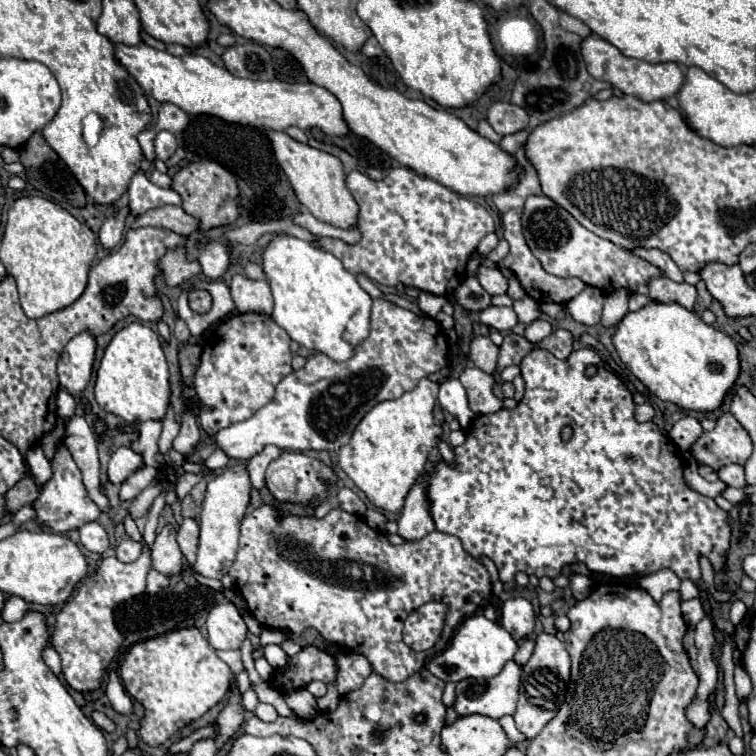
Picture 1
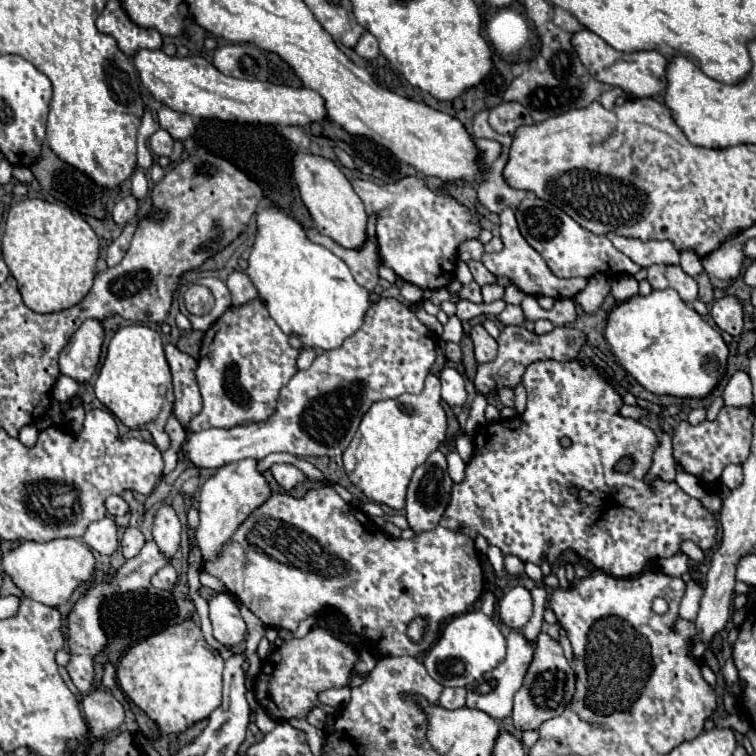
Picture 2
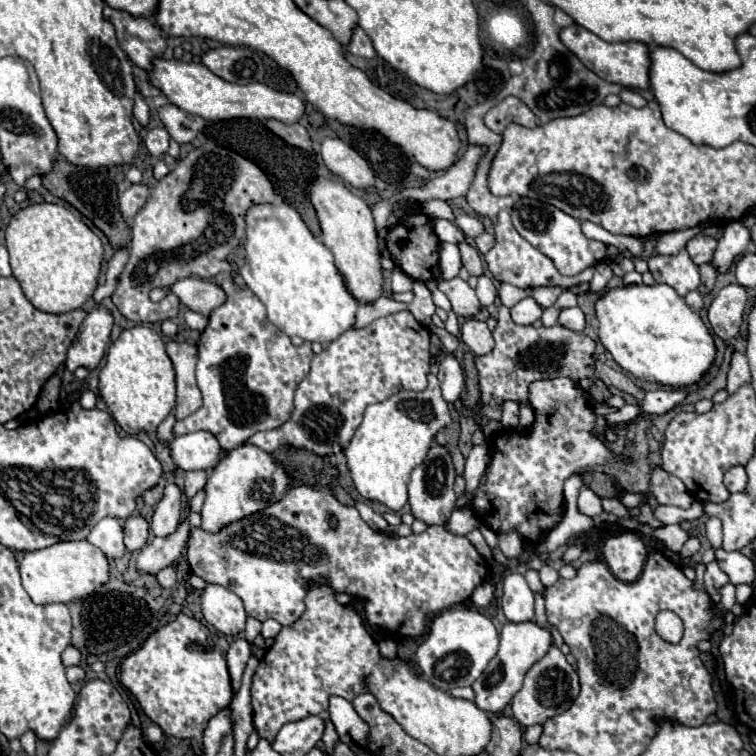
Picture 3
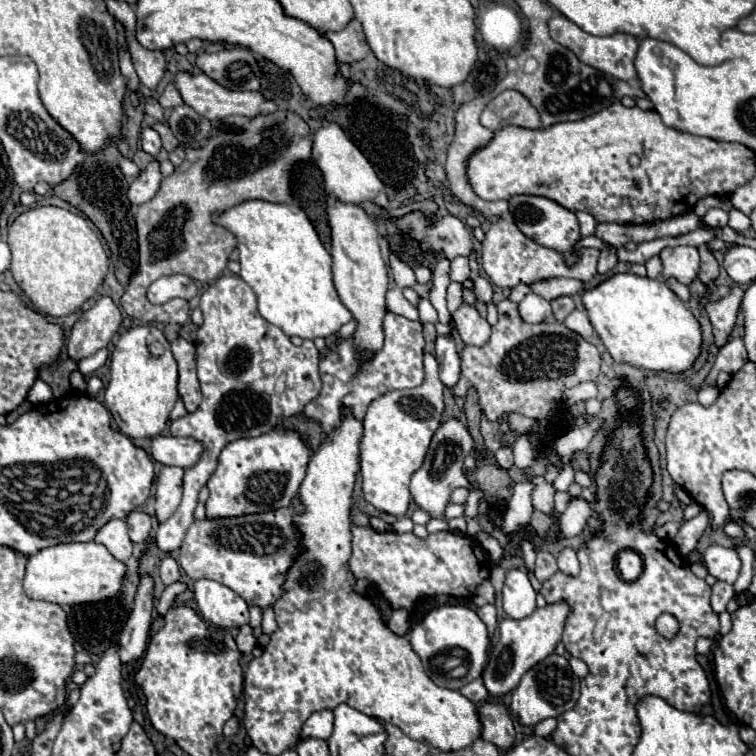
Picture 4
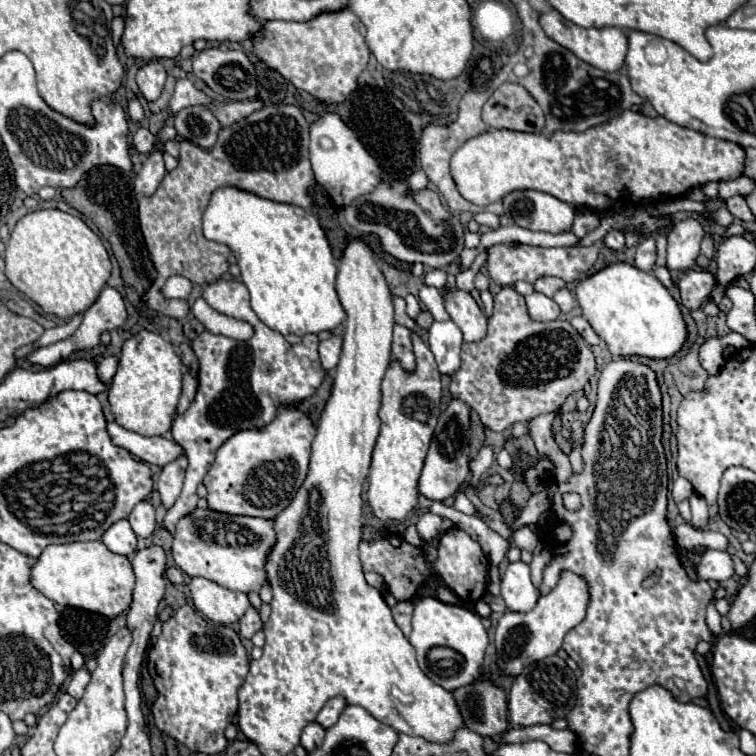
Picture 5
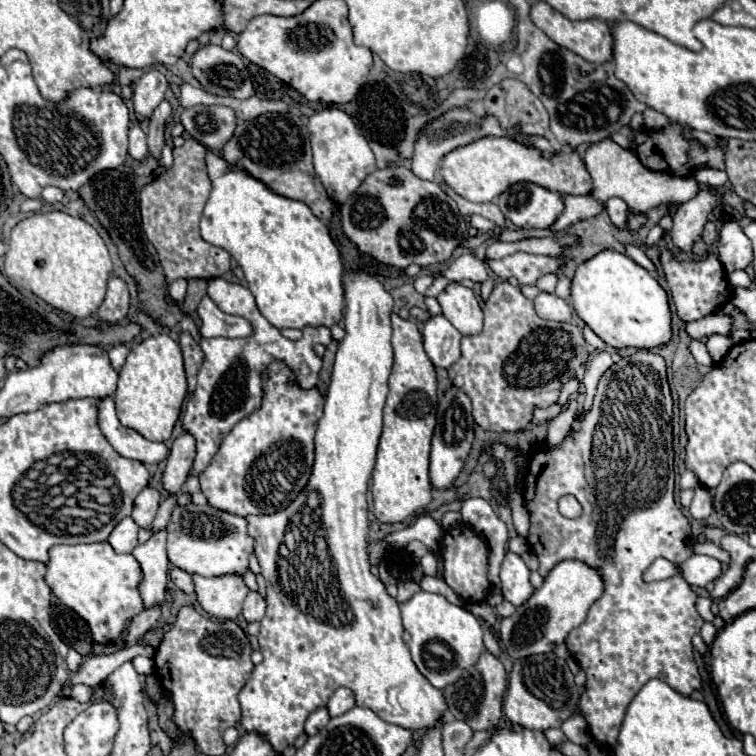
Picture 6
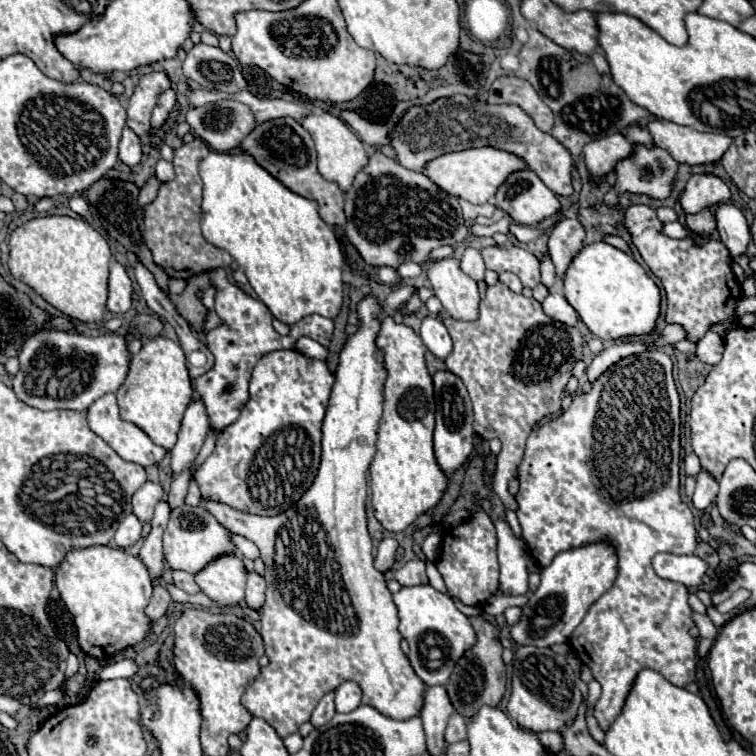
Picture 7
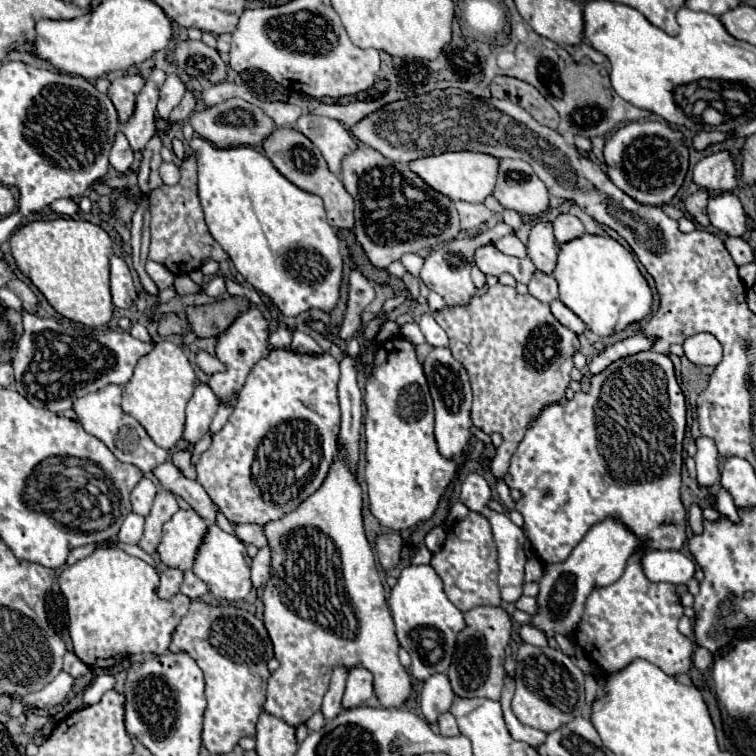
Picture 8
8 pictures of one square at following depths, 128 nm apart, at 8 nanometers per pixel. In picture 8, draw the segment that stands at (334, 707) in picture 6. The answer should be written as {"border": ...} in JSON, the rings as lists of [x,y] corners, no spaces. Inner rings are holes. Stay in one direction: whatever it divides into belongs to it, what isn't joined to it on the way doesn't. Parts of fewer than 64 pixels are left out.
{"border":[[[354,666],[348,674],[342,706],[346,710],[356,708],[356,706],[362,706],[362,702],[370,700],[372,696],[374,696],[374,678],[370,676],[370,672],[366,668]]]}

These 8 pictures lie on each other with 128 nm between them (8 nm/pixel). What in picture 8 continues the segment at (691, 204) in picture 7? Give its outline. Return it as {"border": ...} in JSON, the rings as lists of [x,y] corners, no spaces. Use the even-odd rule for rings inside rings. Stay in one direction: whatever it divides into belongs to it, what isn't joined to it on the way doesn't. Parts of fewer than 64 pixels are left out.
{"border":[[[728,150],[704,156],[694,166],[694,182],[710,192],[730,192],[736,188],[736,164]]]}

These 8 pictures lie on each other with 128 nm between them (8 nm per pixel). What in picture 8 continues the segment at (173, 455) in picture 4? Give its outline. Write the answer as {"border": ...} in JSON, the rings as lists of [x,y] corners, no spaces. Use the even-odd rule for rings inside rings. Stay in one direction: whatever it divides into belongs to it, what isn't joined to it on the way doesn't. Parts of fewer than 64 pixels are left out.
{"border":[[[108,384],[106,388],[100,388],[98,392],[90,392],[86,396],[80,396],[78,400],[74,400],[74,412],[80,420],[80,424],[84,426],[84,430],[92,436],[96,436],[98,440],[102,440],[108,450],[126,464],[134,464],[138,466],[142,472],[150,472],[154,466],[162,464],[168,458],[168,452],[158,448],[152,438],[146,434],[146,430],[138,424],[138,420],[134,420],[132,416],[124,414],[120,408],[120,400],[122,400],[122,386],[118,384]]]}

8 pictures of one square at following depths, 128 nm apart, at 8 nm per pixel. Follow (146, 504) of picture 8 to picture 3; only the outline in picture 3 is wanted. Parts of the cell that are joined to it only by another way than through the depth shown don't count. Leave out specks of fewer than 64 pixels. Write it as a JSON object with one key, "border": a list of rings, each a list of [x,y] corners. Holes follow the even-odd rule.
{"border":[[[136,514],[136,516],[130,516],[126,520],[126,524],[124,524],[124,544],[130,552],[144,548],[148,534],[150,534],[150,524],[146,522],[144,516]]]}

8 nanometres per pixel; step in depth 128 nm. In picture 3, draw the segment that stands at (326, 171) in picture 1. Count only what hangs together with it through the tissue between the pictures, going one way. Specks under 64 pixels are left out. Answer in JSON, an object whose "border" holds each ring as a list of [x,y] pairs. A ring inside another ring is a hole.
{"border":[[[318,178],[310,188],[310,200],[320,220],[322,242],[334,254],[334,264],[344,278],[348,292],[360,304],[376,302],[382,296],[384,270],[380,264],[382,256],[378,252],[378,234],[370,206],[334,178]]]}

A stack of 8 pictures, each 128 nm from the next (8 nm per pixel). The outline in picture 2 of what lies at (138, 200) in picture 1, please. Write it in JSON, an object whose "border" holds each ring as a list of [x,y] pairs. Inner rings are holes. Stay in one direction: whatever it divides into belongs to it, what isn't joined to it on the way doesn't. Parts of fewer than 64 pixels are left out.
{"border":[[[140,170],[140,172],[134,172],[132,174],[132,194],[138,198],[138,200],[142,200],[144,196],[146,196],[146,192],[148,192],[148,186],[146,186],[146,176],[144,176],[144,172]]]}

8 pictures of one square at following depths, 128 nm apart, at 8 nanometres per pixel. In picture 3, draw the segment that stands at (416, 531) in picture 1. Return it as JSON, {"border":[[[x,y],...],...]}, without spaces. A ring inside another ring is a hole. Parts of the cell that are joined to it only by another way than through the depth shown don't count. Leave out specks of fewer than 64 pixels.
{"border":[[[434,444],[428,454],[426,460],[414,468],[412,476],[410,476],[410,484],[408,484],[408,504],[412,508],[412,514],[418,520],[424,520],[426,524],[438,524],[444,526],[454,510],[454,502],[456,502],[456,494],[452,490],[454,486],[454,478],[456,478],[456,470],[454,470],[454,462],[452,462],[452,454],[446,446],[442,444]]]}

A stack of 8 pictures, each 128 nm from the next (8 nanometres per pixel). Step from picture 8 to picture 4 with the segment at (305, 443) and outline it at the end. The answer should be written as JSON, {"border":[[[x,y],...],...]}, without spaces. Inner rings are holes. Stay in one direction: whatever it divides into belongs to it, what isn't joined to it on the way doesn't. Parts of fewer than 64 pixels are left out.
{"border":[[[274,428],[258,438],[240,438],[230,442],[218,458],[218,466],[208,480],[210,496],[206,500],[206,516],[208,518],[230,518],[258,512],[274,512],[278,508],[286,508],[292,504],[292,498],[298,494],[298,488],[304,480],[306,466],[310,460],[310,448],[304,444],[300,432],[288,428]]]}

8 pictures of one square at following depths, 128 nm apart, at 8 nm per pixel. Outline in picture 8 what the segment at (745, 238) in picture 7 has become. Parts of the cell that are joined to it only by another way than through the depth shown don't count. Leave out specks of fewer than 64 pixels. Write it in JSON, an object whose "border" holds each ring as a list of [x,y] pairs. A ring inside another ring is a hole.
{"border":[[[720,192],[708,198],[710,224],[726,236],[742,236],[746,232],[746,214],[736,194]]]}

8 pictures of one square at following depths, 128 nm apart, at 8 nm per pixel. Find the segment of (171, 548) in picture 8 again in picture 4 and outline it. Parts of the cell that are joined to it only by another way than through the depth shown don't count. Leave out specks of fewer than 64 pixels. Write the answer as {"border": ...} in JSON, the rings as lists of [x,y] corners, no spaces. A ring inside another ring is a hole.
{"border":[[[294,498],[292,506],[266,514],[194,520],[182,540],[178,564],[192,580],[208,578],[220,582],[262,610],[274,606],[282,594],[284,572],[300,552],[298,530],[292,524],[292,516],[298,512],[300,504]]]}

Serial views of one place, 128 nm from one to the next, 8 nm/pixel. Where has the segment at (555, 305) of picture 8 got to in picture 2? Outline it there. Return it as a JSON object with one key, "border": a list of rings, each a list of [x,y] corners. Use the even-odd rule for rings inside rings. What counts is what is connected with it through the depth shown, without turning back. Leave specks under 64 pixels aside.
{"border":[[[508,304],[506,310],[498,314],[498,320],[500,320],[502,324],[524,324],[526,318],[524,318],[522,306],[512,306],[512,304]]]}

